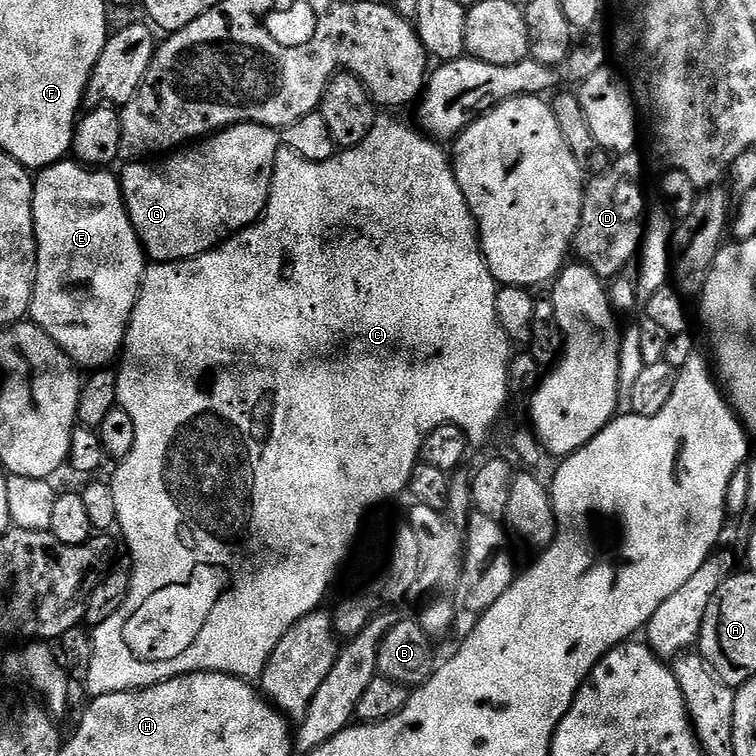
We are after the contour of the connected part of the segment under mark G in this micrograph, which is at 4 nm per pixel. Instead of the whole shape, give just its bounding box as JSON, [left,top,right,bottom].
[118,124,282,262]

